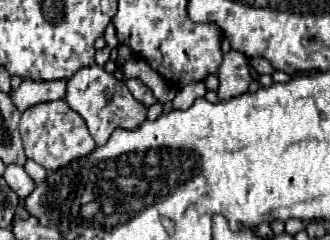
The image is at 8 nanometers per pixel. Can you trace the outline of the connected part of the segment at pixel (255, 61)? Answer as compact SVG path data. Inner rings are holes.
M252 58L250 60L250 65L260 75L263 75L263 74L272 75L273 72L275 71L271 63L265 58Z

